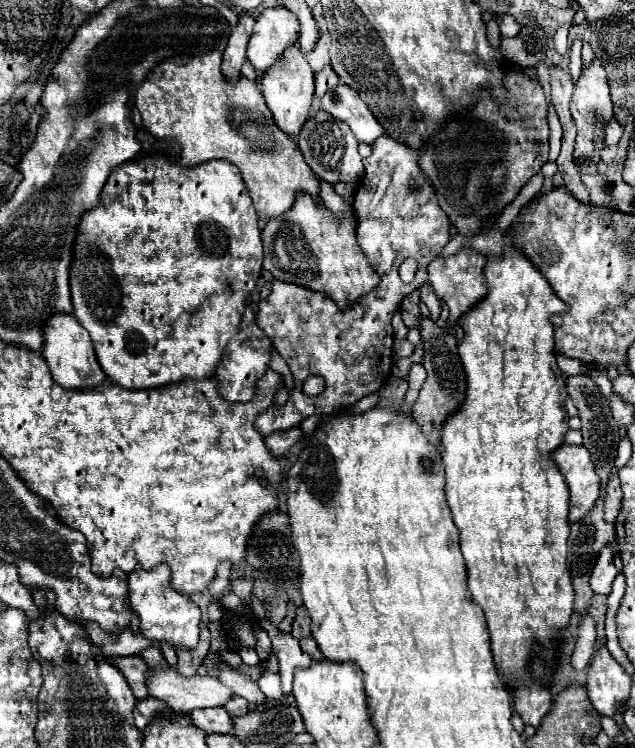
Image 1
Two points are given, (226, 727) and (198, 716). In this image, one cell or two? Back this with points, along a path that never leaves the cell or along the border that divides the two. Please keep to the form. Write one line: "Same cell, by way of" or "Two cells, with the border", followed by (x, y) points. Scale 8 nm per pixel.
Same cell, by way of (211, 727)

